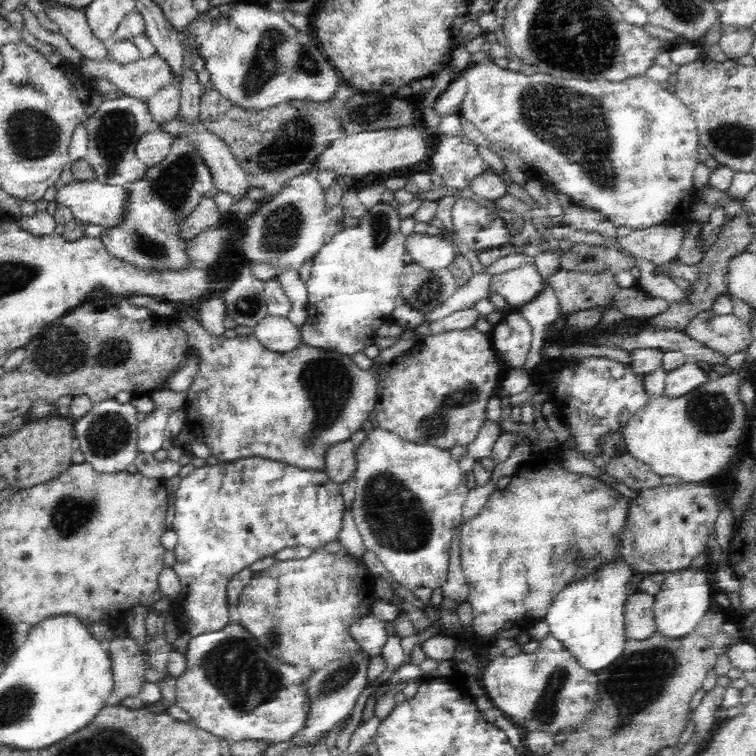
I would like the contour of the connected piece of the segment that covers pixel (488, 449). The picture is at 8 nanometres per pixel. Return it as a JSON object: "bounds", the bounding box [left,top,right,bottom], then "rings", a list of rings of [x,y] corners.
{"bounds":[458,420,503,474],"rings":[[[486,420],[482,424],[482,428],[478,430],[476,438],[472,440],[472,444],[468,444],[467,455],[464,455],[458,460],[460,468],[464,474],[472,471],[472,465],[474,464],[474,458],[488,458],[492,456],[492,450],[494,450],[494,443],[503,434],[503,430],[500,428],[499,422],[490,422]]]}

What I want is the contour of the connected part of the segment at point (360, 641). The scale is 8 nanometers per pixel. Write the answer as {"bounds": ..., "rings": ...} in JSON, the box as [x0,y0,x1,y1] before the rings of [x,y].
{"bounds":[351,614,389,657],"rings":[[[372,614],[363,616],[351,627],[352,639],[372,657],[380,655],[389,638],[386,623]]]}

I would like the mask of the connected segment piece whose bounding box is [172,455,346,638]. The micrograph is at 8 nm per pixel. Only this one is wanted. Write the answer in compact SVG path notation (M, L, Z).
M250 455L234 462L196 467L184 478L175 493L175 515L172 530L177 534L175 565L180 579L178 610L189 636L221 630L230 623L230 603L227 586L230 579L244 568L282 549L303 546L313 551L323 549L328 542L338 540L342 526L344 500L341 486L330 480L322 470L302 470L283 462Z

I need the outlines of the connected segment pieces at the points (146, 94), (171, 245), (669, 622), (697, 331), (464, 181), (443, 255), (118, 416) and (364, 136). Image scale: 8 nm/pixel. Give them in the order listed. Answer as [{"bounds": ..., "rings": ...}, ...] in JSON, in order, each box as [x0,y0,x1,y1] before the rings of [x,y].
[{"bounds":[79,53,175,103],"rings":[[[157,53],[123,65],[107,59],[83,58],[79,68],[86,76],[109,80],[116,90],[145,103],[158,90],[175,82],[169,62]]]},{"bounds":[101,138,215,271],"rings":[[[175,138],[170,154],[156,166],[148,167],[144,178],[127,186],[128,198],[120,222],[101,234],[111,254],[130,262],[138,271],[164,271],[195,268],[186,253],[188,241],[178,235],[182,223],[215,188],[205,161],[184,138]]]},{"bounds":[653,569,716,639],"rings":[[[684,569],[676,572],[664,573],[658,594],[654,595],[653,612],[657,632],[668,638],[679,639],[690,634],[700,623],[704,614],[708,614],[712,606],[712,595],[716,588],[712,577],[702,569]]]},{"bounds":[684,309,753,357],"rings":[[[712,309],[696,314],[687,322],[684,331],[692,340],[728,357],[742,350],[748,352],[753,341],[750,325],[734,313],[716,314]]]},{"bounds":[428,134,492,191],"rings":[[[464,134],[453,137],[441,136],[437,141],[436,150],[433,150],[428,161],[444,179],[446,186],[458,191],[468,189],[476,176],[492,170],[480,158],[477,146]]]},{"bounds":[405,232,456,270],"rings":[[[413,232],[407,236],[405,247],[414,263],[425,270],[448,268],[456,256],[452,242],[440,235]]]},{"bounds":[75,397,141,474],"rings":[[[114,397],[92,405],[90,412],[76,421],[75,437],[79,440],[79,449],[85,454],[85,462],[96,471],[104,474],[116,474],[126,471],[139,453],[137,447],[137,426],[141,419],[137,408],[130,402],[120,403]]]},{"bounds":[313,126,430,180],"rings":[[[400,126],[387,130],[374,130],[373,132],[358,132],[347,134],[336,140],[324,153],[320,154],[318,164],[314,166],[313,172],[334,171],[335,179],[348,178],[357,180],[363,179],[369,174],[381,175],[391,174],[400,171],[400,168],[410,168],[426,161],[426,154],[430,144],[428,136],[418,126]]]}]

